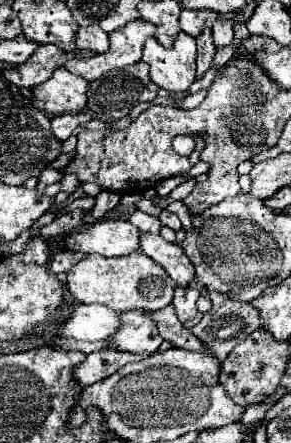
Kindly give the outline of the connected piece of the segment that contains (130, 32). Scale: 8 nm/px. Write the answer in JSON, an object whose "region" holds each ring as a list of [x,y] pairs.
{"region":[[[132,21],[130,25],[114,31],[110,35],[110,49],[92,59],[70,59],[66,61],[66,69],[74,75],[80,75],[88,81],[102,77],[110,69],[122,69],[134,65],[142,59],[144,41],[156,33],[154,25],[148,21]]]}

